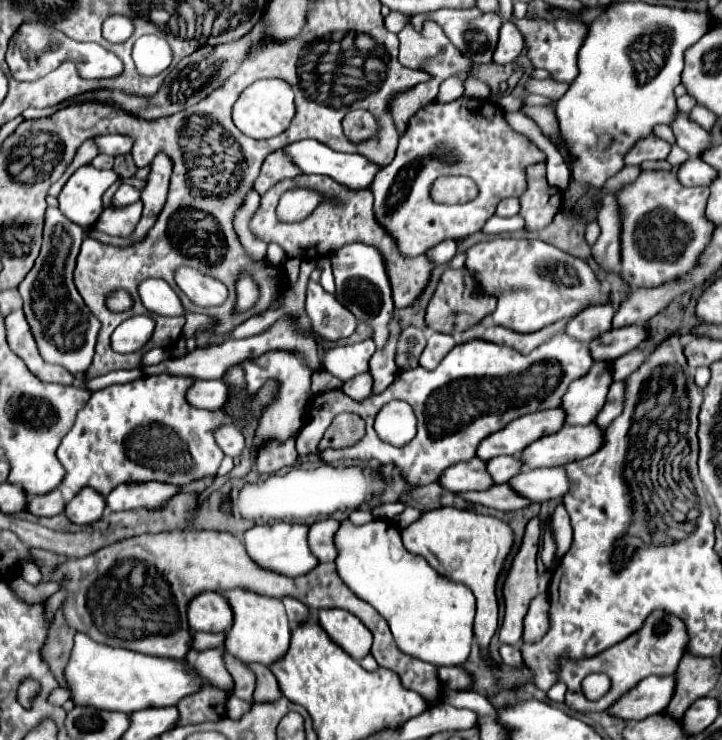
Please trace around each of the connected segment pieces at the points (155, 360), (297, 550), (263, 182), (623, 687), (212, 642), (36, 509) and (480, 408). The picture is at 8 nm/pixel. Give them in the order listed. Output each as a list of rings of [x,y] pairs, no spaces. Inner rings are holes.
[[[153,348],[153,350],[149,350],[143,356],[143,366],[147,366],[147,364],[159,364],[159,362],[163,362],[169,356],[171,356],[169,350],[165,350],[165,348]]]
[[[275,522],[275,524],[263,524],[263,526],[253,526],[251,530],[245,532],[245,546],[249,556],[263,568],[285,574],[285,576],[301,576],[311,572],[319,560],[311,554],[309,544],[307,544],[307,524],[289,524],[289,522]]]
[[[281,148],[281,150],[275,150],[271,152],[265,162],[263,162],[263,168],[261,168],[261,174],[255,182],[255,190],[263,196],[269,188],[273,188],[277,182],[285,180],[285,178],[297,178],[301,176],[301,168],[295,168],[293,160],[287,156],[287,152]]]
[[[655,610],[655,612],[651,612],[651,616],[647,616],[647,620],[643,622],[643,628],[639,632],[633,632],[627,640],[607,648],[599,656],[583,658],[583,660],[563,660],[561,662],[563,668],[559,672],[559,680],[567,684],[565,702],[571,710],[579,710],[579,712],[609,710],[619,696],[629,692],[643,678],[647,678],[651,674],[657,674],[657,676],[675,674],[675,668],[677,668],[681,656],[685,654],[685,648],[687,648],[687,628],[683,626],[683,620],[679,620],[679,616],[671,616],[669,612]],[[591,672],[603,672],[611,678],[611,690],[595,702],[587,700],[581,692],[581,680]]]
[[[193,632],[193,640],[191,640],[191,650],[199,652],[199,650],[207,650],[207,648],[217,648],[221,646],[225,640],[225,632],[219,634],[207,634],[207,632]]]
[[[53,490],[43,496],[31,496],[27,502],[27,510],[35,516],[55,516],[65,510],[63,494],[59,490]]]
[[[559,332],[527,356],[515,352],[513,348],[485,340],[457,340],[455,348],[441,360],[441,364],[433,372],[427,372],[421,366],[413,370],[403,370],[395,376],[395,382],[383,394],[371,396],[365,402],[351,400],[347,394],[343,394],[343,390],[331,390],[315,396],[309,412],[309,422],[301,428],[295,440],[295,448],[299,456],[317,454],[325,462],[335,462],[339,458],[375,458],[381,464],[393,462],[401,468],[407,482],[425,486],[429,482],[435,482],[451,464],[471,460],[481,440],[505,428],[515,418],[537,410],[561,406],[561,398],[567,392],[569,384],[585,376],[591,366],[593,358],[589,354],[589,344],[569,338],[565,332]],[[389,400],[409,402],[409,406],[415,410],[415,416],[419,418],[417,436],[401,448],[393,448],[391,444],[383,442],[373,430],[377,412]],[[339,412],[359,414],[367,422],[367,432],[363,440],[359,440],[359,444],[319,452],[317,446],[323,438],[323,432],[329,428],[331,420]]]

